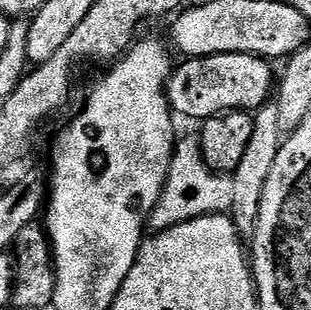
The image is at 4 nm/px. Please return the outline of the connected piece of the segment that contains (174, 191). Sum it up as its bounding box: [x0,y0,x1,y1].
[147,137,235,231]

